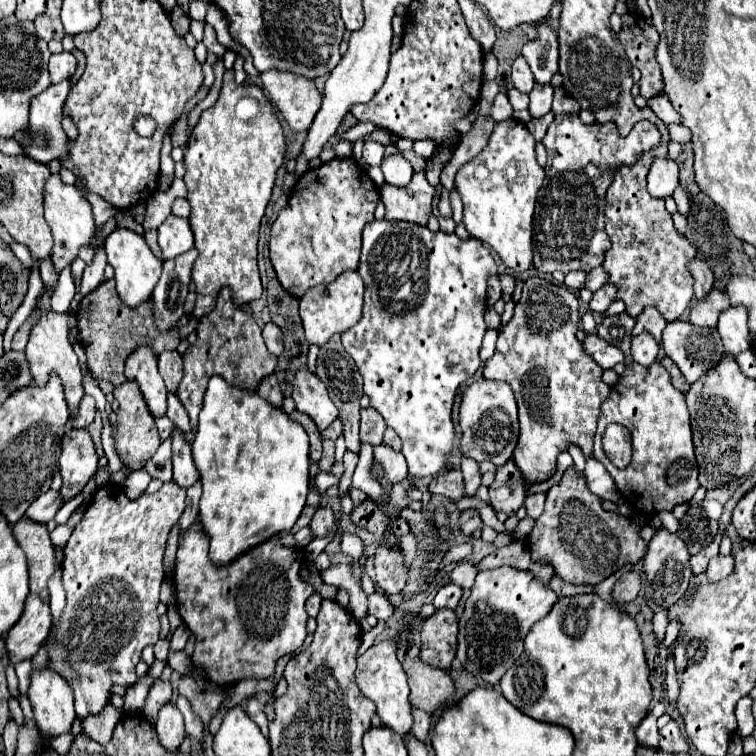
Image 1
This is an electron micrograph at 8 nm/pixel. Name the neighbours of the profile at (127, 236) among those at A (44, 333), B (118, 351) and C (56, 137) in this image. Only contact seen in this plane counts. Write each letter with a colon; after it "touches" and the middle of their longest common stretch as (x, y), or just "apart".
A: apart
B: touches (123, 301)
C: apart

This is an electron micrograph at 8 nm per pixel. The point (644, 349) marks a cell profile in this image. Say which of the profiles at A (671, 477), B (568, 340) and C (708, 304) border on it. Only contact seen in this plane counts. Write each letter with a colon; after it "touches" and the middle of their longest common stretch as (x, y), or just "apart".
A: touches (645, 365)
B: apart
C: apart

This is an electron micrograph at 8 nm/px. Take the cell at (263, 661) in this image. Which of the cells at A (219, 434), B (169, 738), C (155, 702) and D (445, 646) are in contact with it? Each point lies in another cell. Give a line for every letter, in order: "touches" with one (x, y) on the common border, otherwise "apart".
A: touches (237, 557)
B: apart
C: apart
D: apart

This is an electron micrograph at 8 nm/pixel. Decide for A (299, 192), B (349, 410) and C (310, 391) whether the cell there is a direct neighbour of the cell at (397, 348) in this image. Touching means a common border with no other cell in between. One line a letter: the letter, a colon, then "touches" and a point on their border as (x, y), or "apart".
A: touches (361, 244)
B: touches (353, 362)
C: apart

